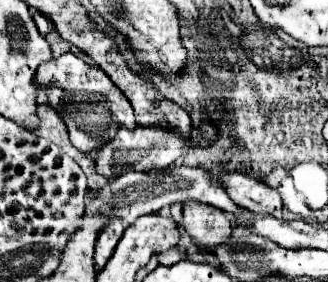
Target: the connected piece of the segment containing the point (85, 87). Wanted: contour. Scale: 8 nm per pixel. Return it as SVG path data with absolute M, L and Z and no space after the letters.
M60 55L42 63L40 73L36 73L38 87L48 95L48 105L56 109L60 119L64 121L70 143L80 149L82 153L98 151L106 141L116 137L118 125L126 125L128 129L136 129L134 109L130 101L116 89L116 85L102 73L102 69L86 65L76 55Z

